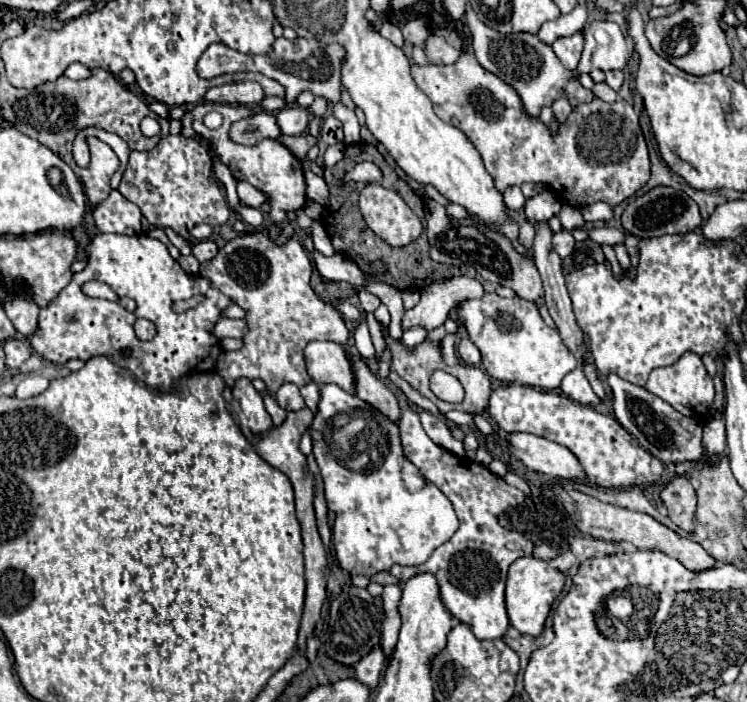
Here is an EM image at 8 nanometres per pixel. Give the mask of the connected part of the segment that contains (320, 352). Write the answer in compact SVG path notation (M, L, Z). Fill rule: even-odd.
M311 341L305 347L307 371L315 383L335 383L347 393L355 393L355 375L349 353L333 341Z

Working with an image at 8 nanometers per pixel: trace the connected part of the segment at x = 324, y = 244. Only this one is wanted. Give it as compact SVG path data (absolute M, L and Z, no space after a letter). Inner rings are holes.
M313 219L313 225L311 225L311 239L315 243L315 249L319 249L323 255L333 255L333 245L331 245L331 239L327 235L327 231L323 229L323 225L319 221Z

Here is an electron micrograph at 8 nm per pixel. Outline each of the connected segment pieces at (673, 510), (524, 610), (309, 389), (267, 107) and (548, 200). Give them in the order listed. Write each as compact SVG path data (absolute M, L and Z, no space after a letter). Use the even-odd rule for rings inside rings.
M675 475L675 479L661 491L661 499L669 509L669 519L687 533L693 533L693 515L697 495L687 477Z
M521 557L509 567L507 577L507 589L505 589L505 603L507 603L507 615L511 625L521 635L539 637L543 633L545 619L551 611L551 605L561 595L565 587L565 575L557 569L553 569L547 561L535 559L535 557Z
M307 385L301 389L301 395L305 397L305 403L311 411L317 411L317 403L319 403L319 387L317 385Z
M265 97L265 99L261 99L257 103L257 107L263 109L263 111L267 111L267 113L275 113L275 111L279 111L279 109L285 107L285 101L281 97Z
M543 191L543 193L527 199L527 203L525 203L525 215L533 223L549 221L559 211L561 211L561 201L551 191Z

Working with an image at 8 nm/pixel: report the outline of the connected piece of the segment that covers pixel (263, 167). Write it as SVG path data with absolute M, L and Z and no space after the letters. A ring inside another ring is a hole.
M199 103L193 109L193 129L215 141L215 151L217 157L229 167L231 175L237 181L249 181L253 187L257 187L259 191L263 191L267 195L267 201L271 203L271 211L269 217L275 223L285 223L287 221L287 213L293 209L303 207L305 203L305 179L303 179L303 167L301 161L295 159L295 155L291 155L291 151L287 151L287 147L283 147L279 141L275 139L263 139L263 143L259 143L259 147L243 147L237 143L231 143L227 131L231 127L231 123L245 119L247 115L253 115L253 111L245 105L223 105L223 103ZM209 111L219 111L223 115L223 125L219 129L207 129L203 123L203 117Z

